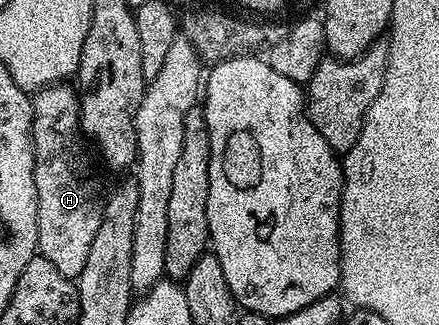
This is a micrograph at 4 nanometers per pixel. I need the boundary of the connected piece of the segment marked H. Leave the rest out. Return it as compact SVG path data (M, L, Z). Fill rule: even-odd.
M55 83L33 96L34 176L38 194L38 250L64 277L77 280L88 262L96 229L100 229L104 191L98 188L90 155L80 130L80 100L73 86Z

